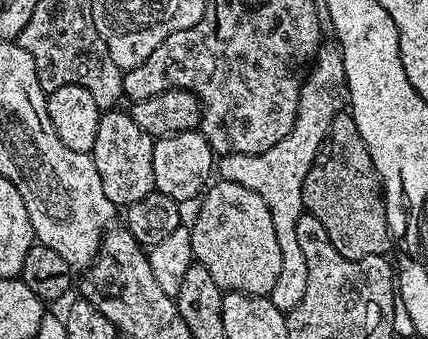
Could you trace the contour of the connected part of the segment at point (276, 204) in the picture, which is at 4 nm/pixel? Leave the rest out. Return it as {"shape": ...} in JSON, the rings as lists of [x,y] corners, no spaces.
{"shape":[[[323,45],[309,64],[310,76],[301,80],[298,88],[298,112],[294,128],[272,149],[259,155],[223,155],[217,160],[216,175],[219,180],[244,185],[244,189],[252,189],[252,193],[260,193],[264,197],[264,205],[268,205],[268,213],[272,215],[272,225],[276,229],[276,241],[280,243],[280,275],[272,285],[268,298],[276,309],[284,313],[298,307],[304,297],[308,269],[304,265],[304,253],[300,253],[300,245],[296,242],[296,221],[304,213],[302,205],[302,186],[304,177],[308,177],[308,169],[313,166],[318,150],[326,135],[330,132],[332,121],[343,114],[348,103],[346,78],[344,77],[344,61],[342,52],[334,45]]]}

